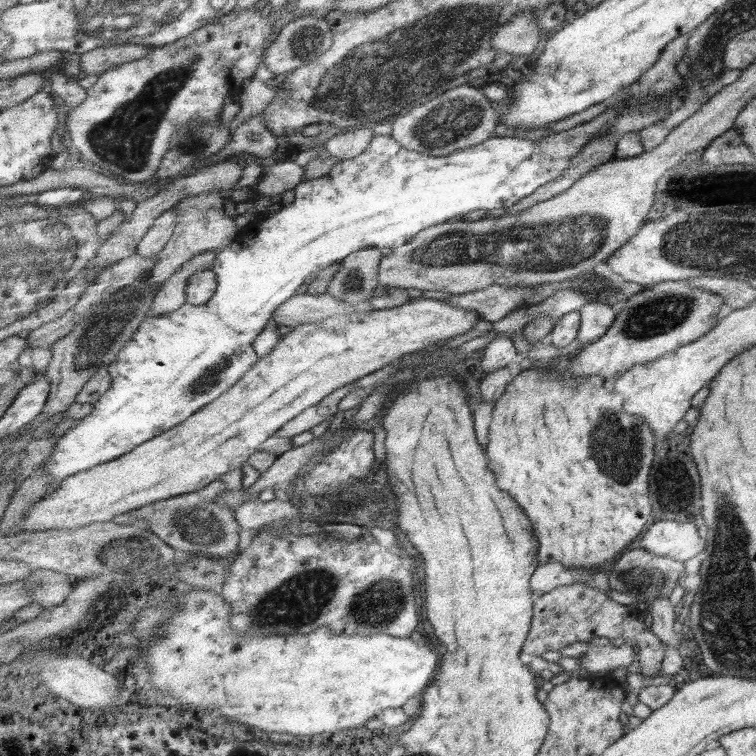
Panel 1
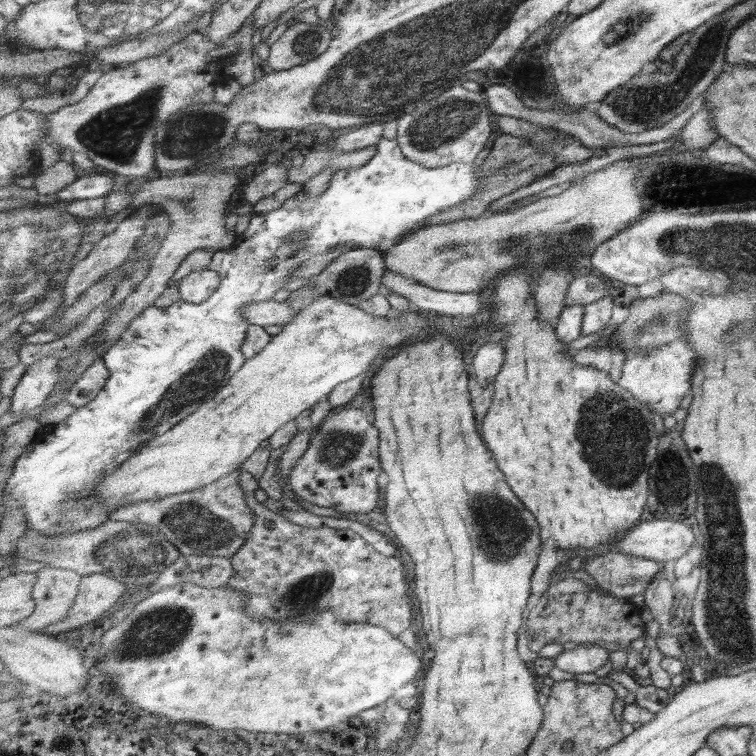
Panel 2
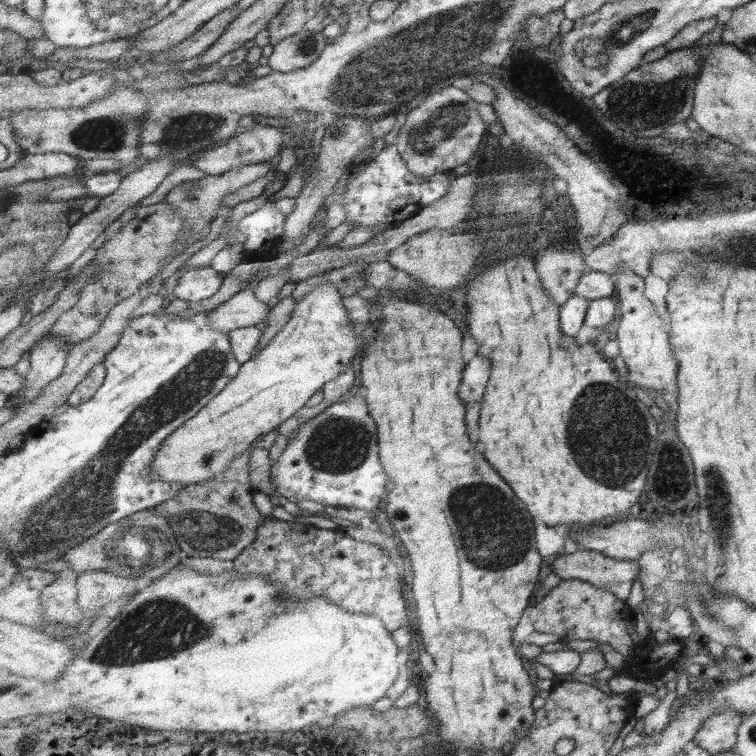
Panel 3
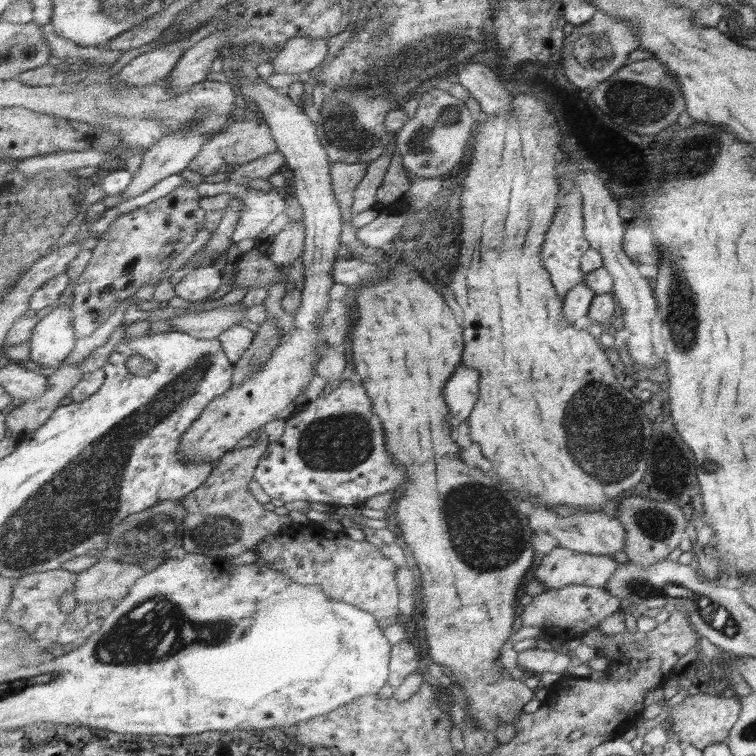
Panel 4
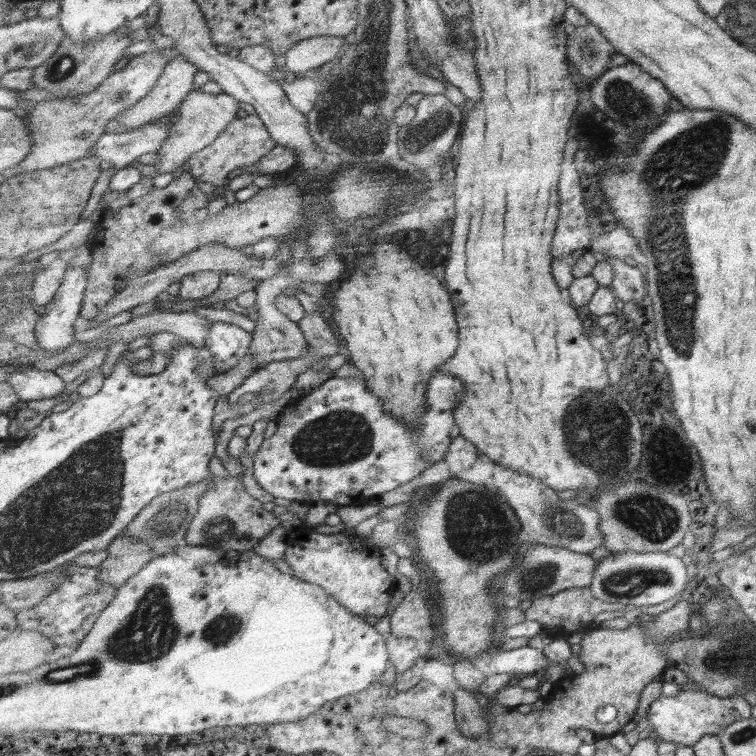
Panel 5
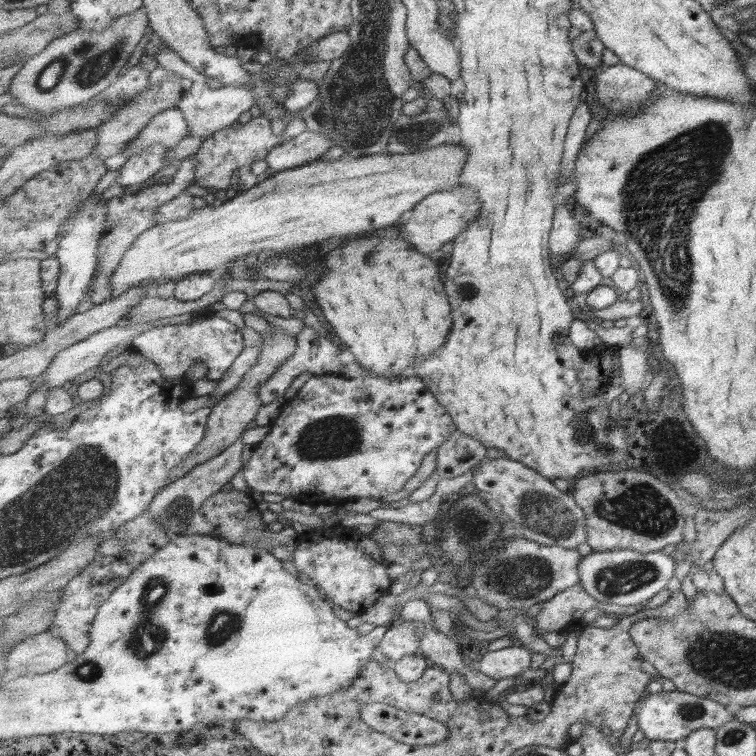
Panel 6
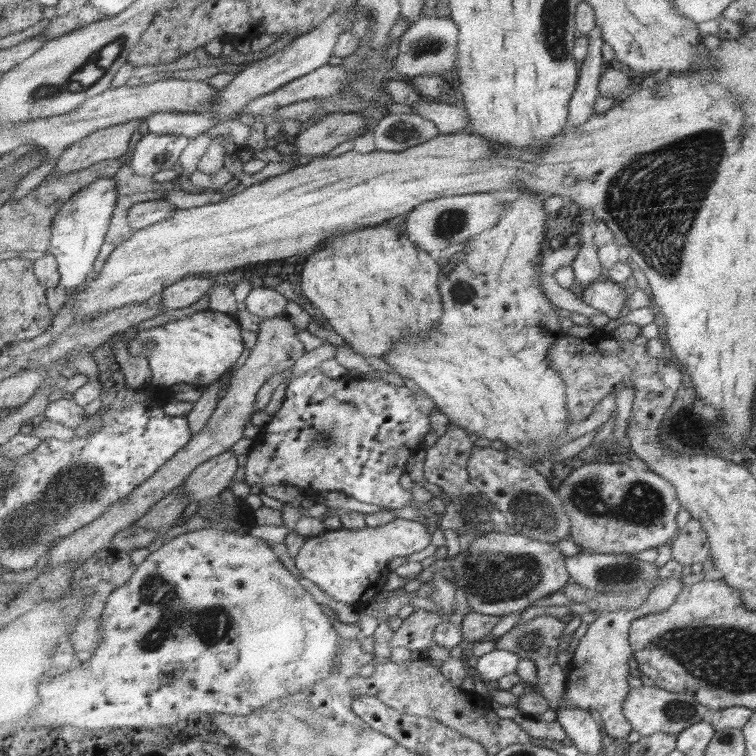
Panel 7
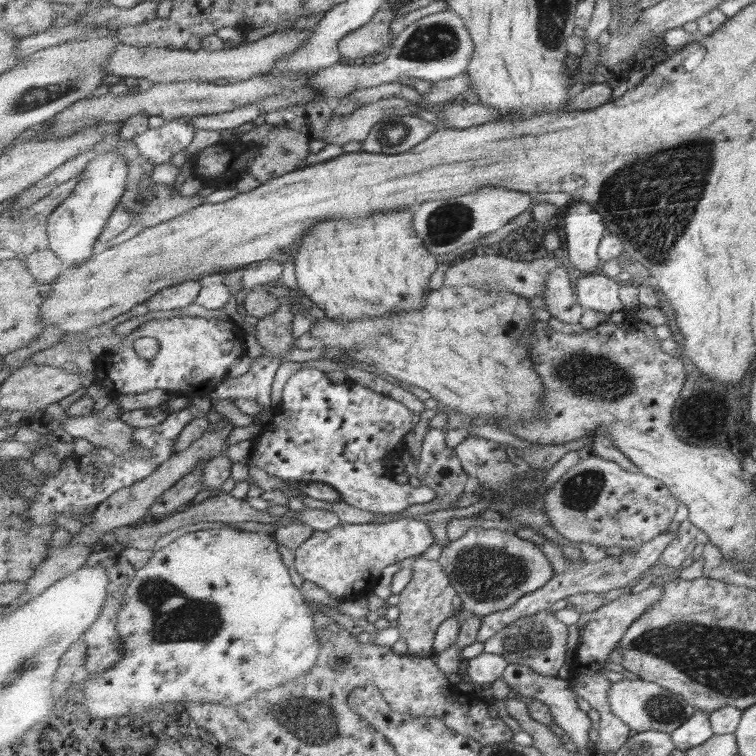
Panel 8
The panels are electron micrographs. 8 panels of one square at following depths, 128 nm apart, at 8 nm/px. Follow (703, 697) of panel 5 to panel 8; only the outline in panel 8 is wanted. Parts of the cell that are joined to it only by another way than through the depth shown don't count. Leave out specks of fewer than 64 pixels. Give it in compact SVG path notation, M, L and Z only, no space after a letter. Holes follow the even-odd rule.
M641 678L635 680L623 679L613 683L609 692L611 710L637 733L658 731L664 734L673 733L697 712L697 708L685 701L681 694L674 693L662 687L657 682L649 682Z

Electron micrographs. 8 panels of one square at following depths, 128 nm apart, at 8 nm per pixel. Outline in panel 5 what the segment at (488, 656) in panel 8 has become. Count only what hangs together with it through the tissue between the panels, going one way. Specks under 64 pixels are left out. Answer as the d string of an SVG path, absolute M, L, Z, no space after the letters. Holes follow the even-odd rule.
M527 645L517 648L517 650L494 650L490 668L496 677L501 673L531 674L531 672L545 670L549 664L551 661L542 648L533 648Z

